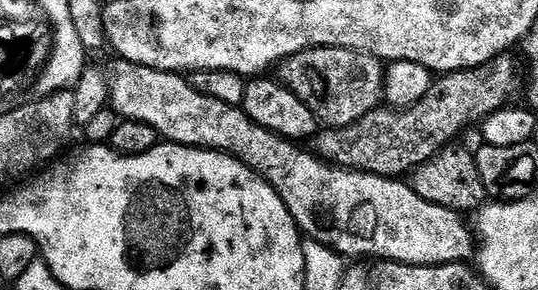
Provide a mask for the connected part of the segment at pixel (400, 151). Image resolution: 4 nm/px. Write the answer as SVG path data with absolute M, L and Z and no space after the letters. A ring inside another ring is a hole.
M508 54L496 55L490 63L442 74L430 82L427 94L410 107L374 109L346 127L318 130L311 139L312 150L317 158L347 171L381 175L384 179L404 176L404 171L412 172L441 148L450 146L464 127L480 124L510 102L513 67L509 58Z

